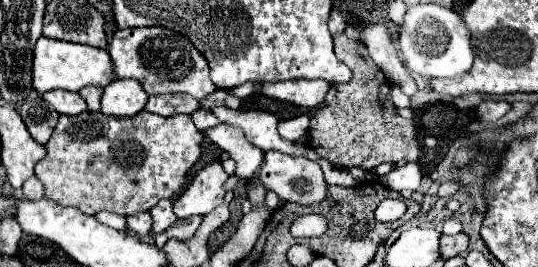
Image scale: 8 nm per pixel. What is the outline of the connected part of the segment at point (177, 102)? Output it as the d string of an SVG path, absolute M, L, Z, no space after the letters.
M168 93L168 95L150 95L144 109L162 117L172 117L178 113L192 115L196 109L200 109L200 103L188 93Z

